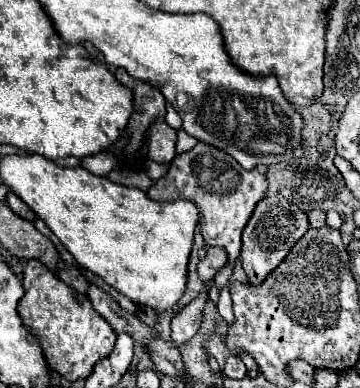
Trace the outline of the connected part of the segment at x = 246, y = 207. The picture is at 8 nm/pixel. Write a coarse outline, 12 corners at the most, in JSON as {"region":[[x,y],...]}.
{"region":[[199,142],[153,184],[193,200],[207,246],[239,258],[267,180]]}

